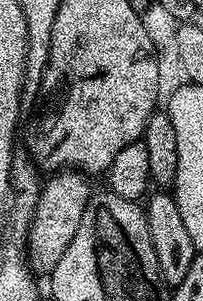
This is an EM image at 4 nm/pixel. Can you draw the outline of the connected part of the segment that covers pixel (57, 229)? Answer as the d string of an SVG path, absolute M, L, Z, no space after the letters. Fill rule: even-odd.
M62 170L52 173L46 180L49 181L40 185L41 197L35 206L27 241L27 263L37 274L51 273L55 266L59 266L59 258L67 254L67 246L71 246L71 238L75 238L75 230L79 230L79 222L83 222L91 195L91 187L85 181L88 179L84 172Z

